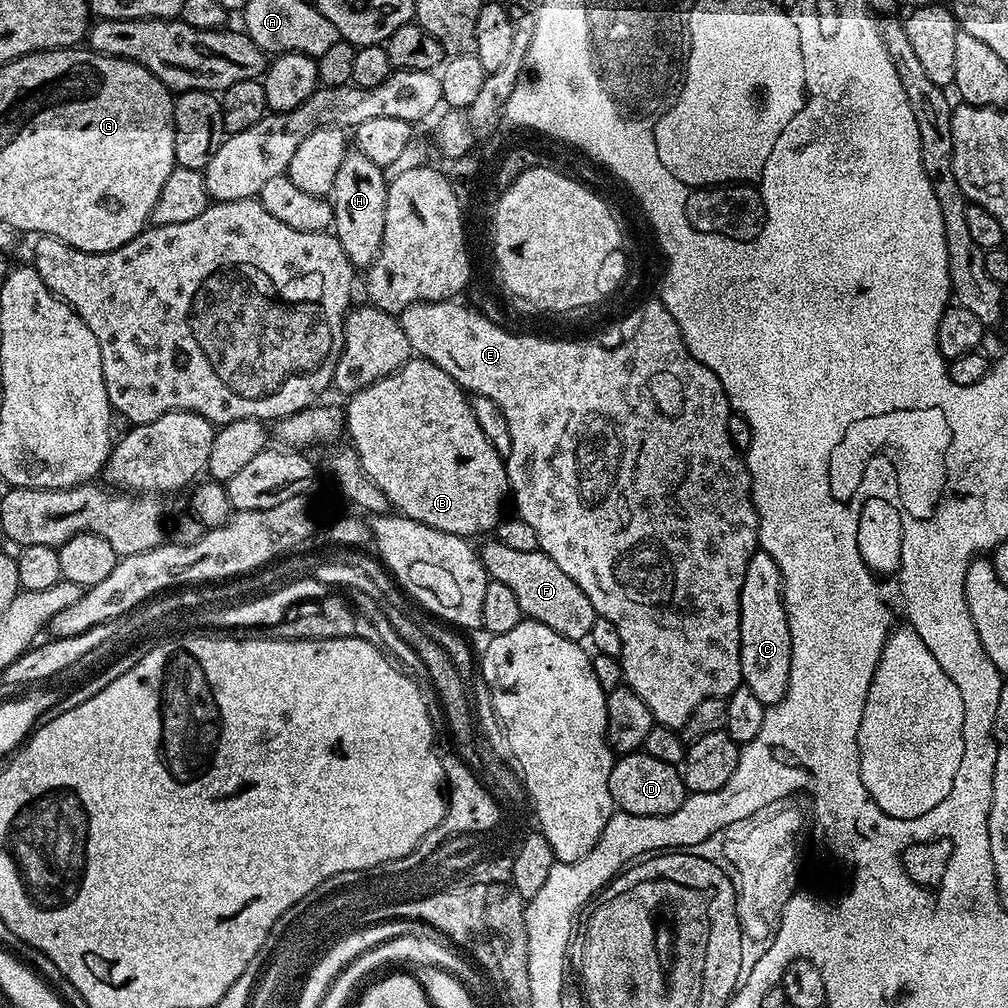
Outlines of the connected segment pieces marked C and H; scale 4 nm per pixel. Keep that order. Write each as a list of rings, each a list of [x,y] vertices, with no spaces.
[[[756,551],[746,566],[740,595],[740,661],[742,684],[765,706],[782,702],[790,682],[790,626],[784,609],[784,579],[770,554]]]
[[[349,150],[338,166],[338,175],[330,193],[332,202],[332,222],[334,235],[346,250],[353,269],[364,270],[374,262],[382,246],[382,234],[386,226],[386,198],[388,197],[388,179],[384,177],[383,168],[378,167],[366,154]]]

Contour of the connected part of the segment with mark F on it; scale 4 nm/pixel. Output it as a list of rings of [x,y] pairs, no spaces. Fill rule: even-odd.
[[[488,539],[483,541],[484,545],[479,545],[478,559],[491,579],[503,582],[514,590],[514,598],[518,598],[520,611],[527,619],[550,626],[550,630],[562,634],[562,638],[584,642],[591,637],[597,618],[594,606],[590,606],[590,598],[582,594],[574,578],[569,578],[559,568],[558,562],[554,562],[554,558],[539,550],[513,550],[501,540]]]

